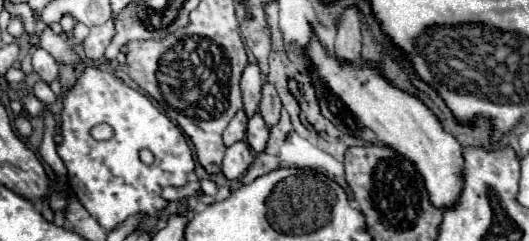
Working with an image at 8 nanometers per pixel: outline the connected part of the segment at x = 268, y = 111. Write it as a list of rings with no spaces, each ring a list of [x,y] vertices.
[[[270,82],[262,84],[262,100],[260,100],[260,112],[266,120],[268,126],[274,126],[280,118],[280,110],[282,110],[282,102],[280,96],[276,92],[276,88]]]

